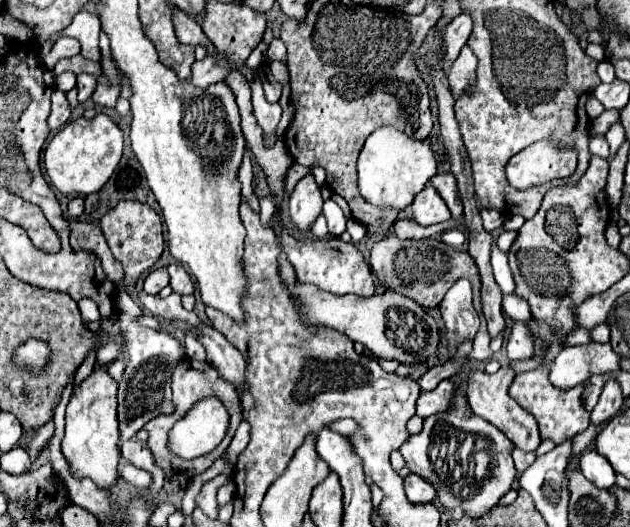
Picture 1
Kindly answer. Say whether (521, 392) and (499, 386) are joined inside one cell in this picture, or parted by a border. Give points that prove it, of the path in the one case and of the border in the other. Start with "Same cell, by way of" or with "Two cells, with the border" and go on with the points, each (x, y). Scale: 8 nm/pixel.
Two cells, with the border (516, 376), (509, 389), (509, 395), (523, 409), (526, 409), (531, 415), (536, 417), (542, 440)

